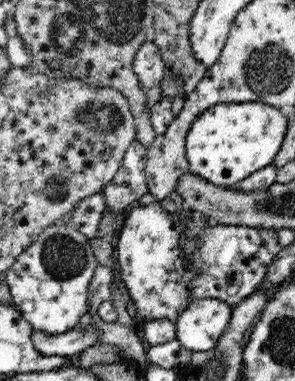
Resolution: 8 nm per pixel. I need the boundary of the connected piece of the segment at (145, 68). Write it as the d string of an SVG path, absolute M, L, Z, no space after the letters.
M151 40L145 41L133 59L133 69L142 90L148 91L163 81L164 62L158 46Z

